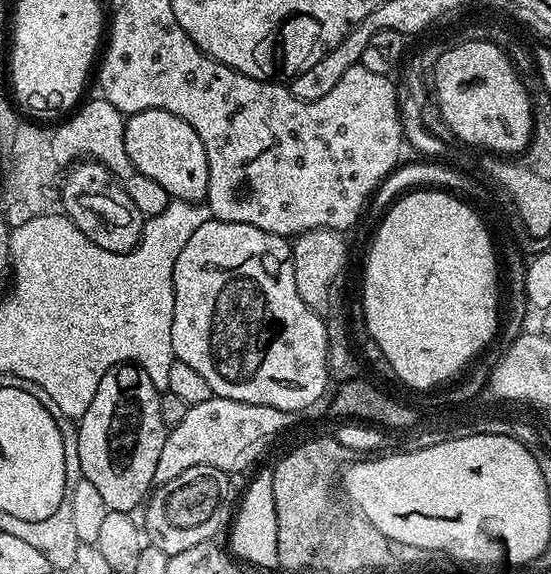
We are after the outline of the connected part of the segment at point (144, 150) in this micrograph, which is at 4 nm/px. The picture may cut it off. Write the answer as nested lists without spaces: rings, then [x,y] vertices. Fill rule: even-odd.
[[[142,110],[130,115],[124,121],[125,128],[125,152],[129,152],[129,160],[137,164],[137,172],[145,172],[149,180],[157,180],[161,188],[170,194],[172,199],[181,202],[202,203],[207,197],[207,185],[209,184],[209,164],[205,156],[205,148],[185,124],[173,112],[164,110]]]

